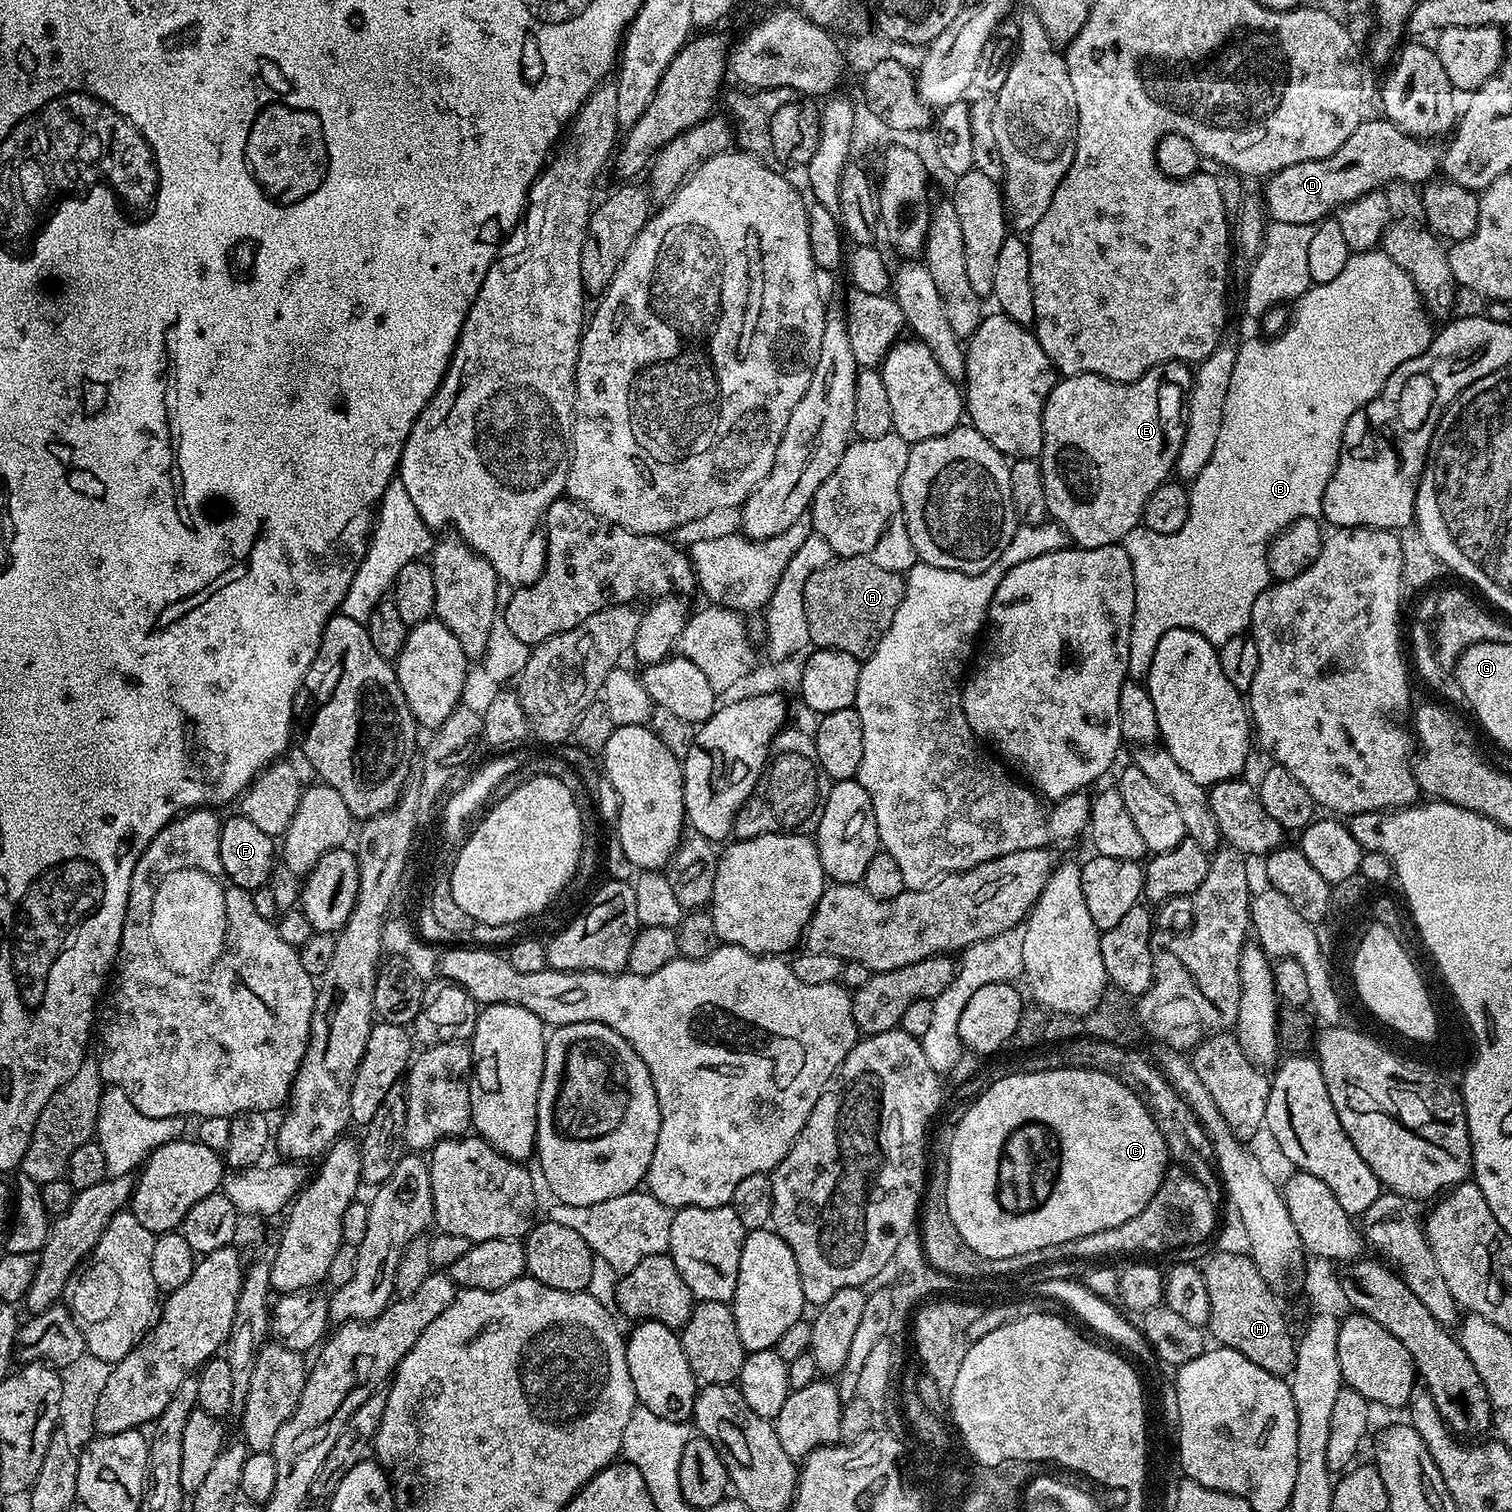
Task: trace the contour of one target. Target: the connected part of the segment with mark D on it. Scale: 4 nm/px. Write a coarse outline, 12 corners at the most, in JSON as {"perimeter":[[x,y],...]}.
{"perimeter":[[1386,118],[1334,155],[1267,177],[1277,224],[1316,224],[1395,180],[1429,183],[1441,149]]}

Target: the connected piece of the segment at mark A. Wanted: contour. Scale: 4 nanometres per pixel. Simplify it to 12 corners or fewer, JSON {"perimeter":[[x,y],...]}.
{"perimeter":[[841,556],[806,582],[809,641],[867,660],[905,577]]}

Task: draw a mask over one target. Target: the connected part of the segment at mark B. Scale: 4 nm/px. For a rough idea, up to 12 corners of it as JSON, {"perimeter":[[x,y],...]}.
{"perimeter":[[1349,255],[1236,348],[1182,530],[1123,538],[1128,676],[1245,635],[1268,545],[1322,513],[1350,414],[1434,335]]}

